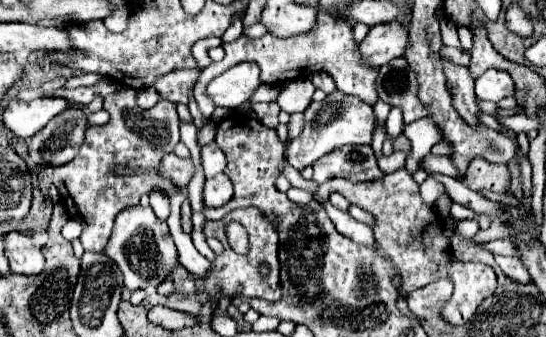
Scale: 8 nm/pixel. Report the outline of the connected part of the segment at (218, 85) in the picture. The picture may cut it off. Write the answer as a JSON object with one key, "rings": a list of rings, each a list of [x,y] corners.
{"rings":[[[241,63],[219,75],[207,85],[207,95],[215,101],[219,107],[237,109],[245,101],[251,99],[251,95],[261,85],[259,79],[259,65],[253,63]]]}

